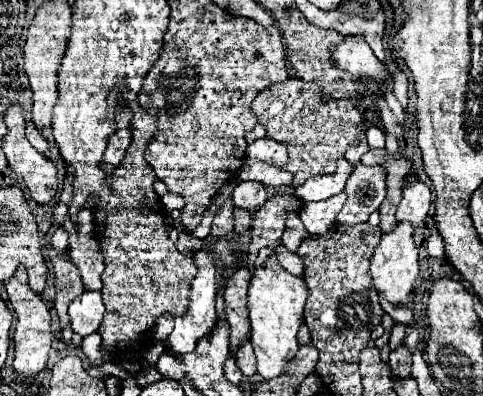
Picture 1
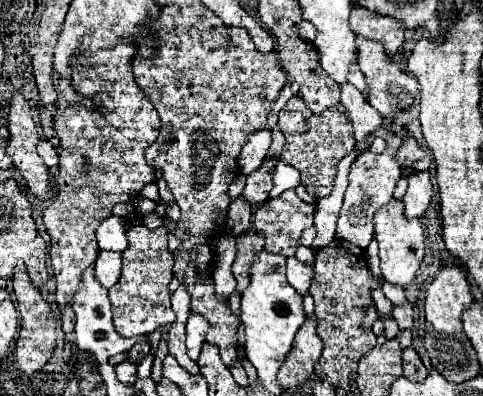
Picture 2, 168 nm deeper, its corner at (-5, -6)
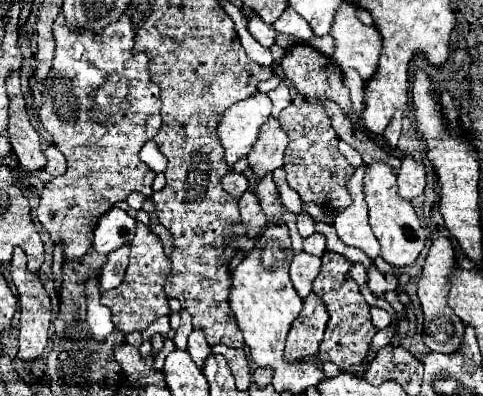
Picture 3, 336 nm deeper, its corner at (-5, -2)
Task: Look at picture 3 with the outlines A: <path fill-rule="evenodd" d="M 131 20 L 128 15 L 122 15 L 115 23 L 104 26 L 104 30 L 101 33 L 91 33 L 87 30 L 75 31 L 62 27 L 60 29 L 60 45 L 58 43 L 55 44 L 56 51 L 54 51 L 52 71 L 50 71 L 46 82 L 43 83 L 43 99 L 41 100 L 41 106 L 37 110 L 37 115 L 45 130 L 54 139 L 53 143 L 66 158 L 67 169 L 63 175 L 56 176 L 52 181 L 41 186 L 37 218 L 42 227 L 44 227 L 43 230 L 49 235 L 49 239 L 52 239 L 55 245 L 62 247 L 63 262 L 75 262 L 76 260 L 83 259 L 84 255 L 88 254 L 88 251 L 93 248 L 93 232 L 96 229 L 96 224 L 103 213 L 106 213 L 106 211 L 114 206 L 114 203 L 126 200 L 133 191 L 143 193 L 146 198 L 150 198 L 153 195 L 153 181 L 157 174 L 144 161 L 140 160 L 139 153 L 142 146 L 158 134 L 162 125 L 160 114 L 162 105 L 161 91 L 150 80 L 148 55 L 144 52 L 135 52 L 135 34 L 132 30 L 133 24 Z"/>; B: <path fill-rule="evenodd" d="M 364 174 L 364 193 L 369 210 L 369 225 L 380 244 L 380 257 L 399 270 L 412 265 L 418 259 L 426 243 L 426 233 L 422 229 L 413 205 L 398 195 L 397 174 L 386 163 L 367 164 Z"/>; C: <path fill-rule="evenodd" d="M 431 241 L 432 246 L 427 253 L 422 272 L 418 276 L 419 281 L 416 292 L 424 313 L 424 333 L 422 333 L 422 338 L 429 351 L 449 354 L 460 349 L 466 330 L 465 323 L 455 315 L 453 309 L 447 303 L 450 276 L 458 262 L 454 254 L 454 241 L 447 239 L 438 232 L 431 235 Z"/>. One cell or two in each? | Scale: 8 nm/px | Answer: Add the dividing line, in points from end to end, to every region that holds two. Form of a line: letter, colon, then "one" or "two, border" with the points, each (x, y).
A: one
B: one
C: one

